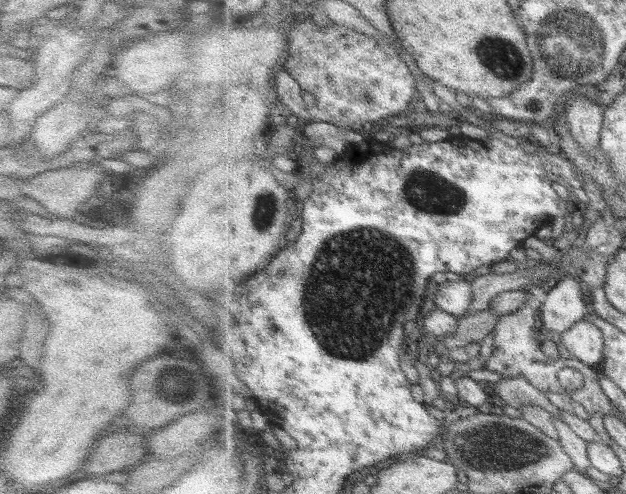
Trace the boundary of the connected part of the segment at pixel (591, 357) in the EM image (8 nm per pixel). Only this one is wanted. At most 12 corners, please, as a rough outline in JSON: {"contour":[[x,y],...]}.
{"contour":[[591,321],[562,335],[571,357],[602,369],[605,335]]}

